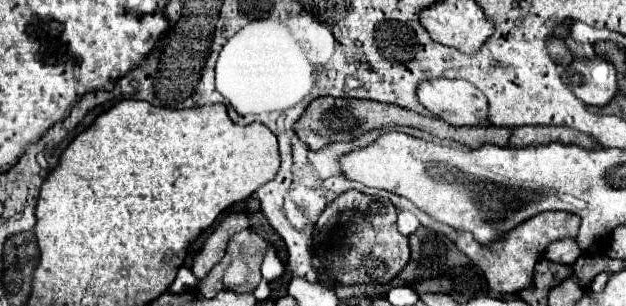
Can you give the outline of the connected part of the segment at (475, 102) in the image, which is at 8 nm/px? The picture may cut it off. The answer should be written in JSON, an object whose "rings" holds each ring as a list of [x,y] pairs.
{"rings":[[[426,79],[416,87],[418,101],[450,125],[482,125],[488,121],[486,97],[462,79]]]}

